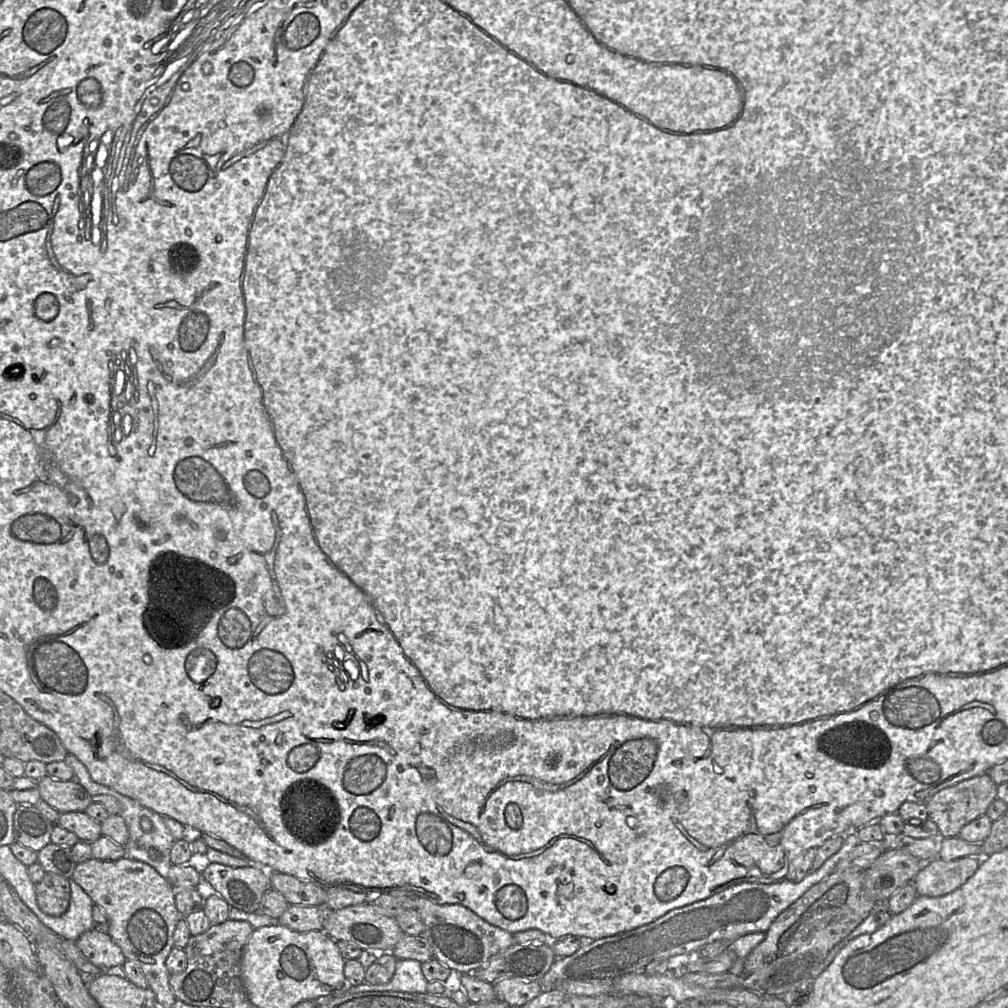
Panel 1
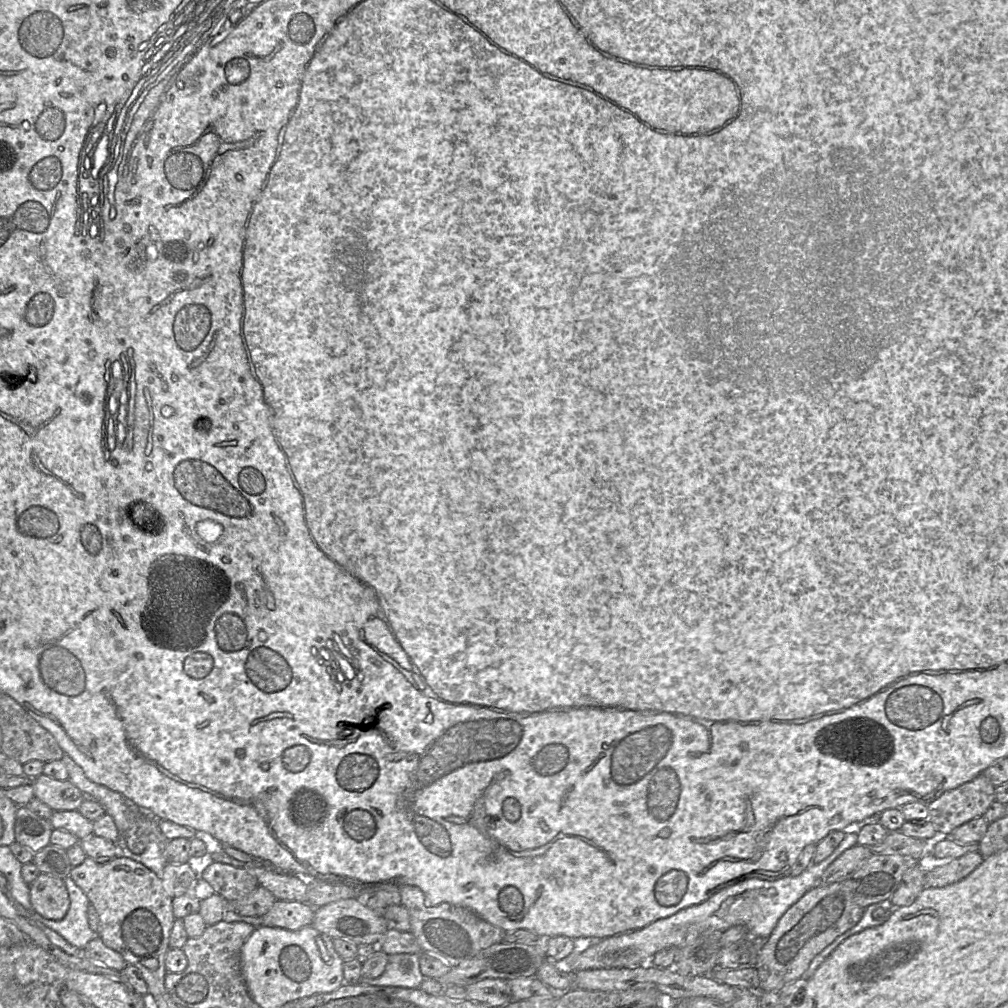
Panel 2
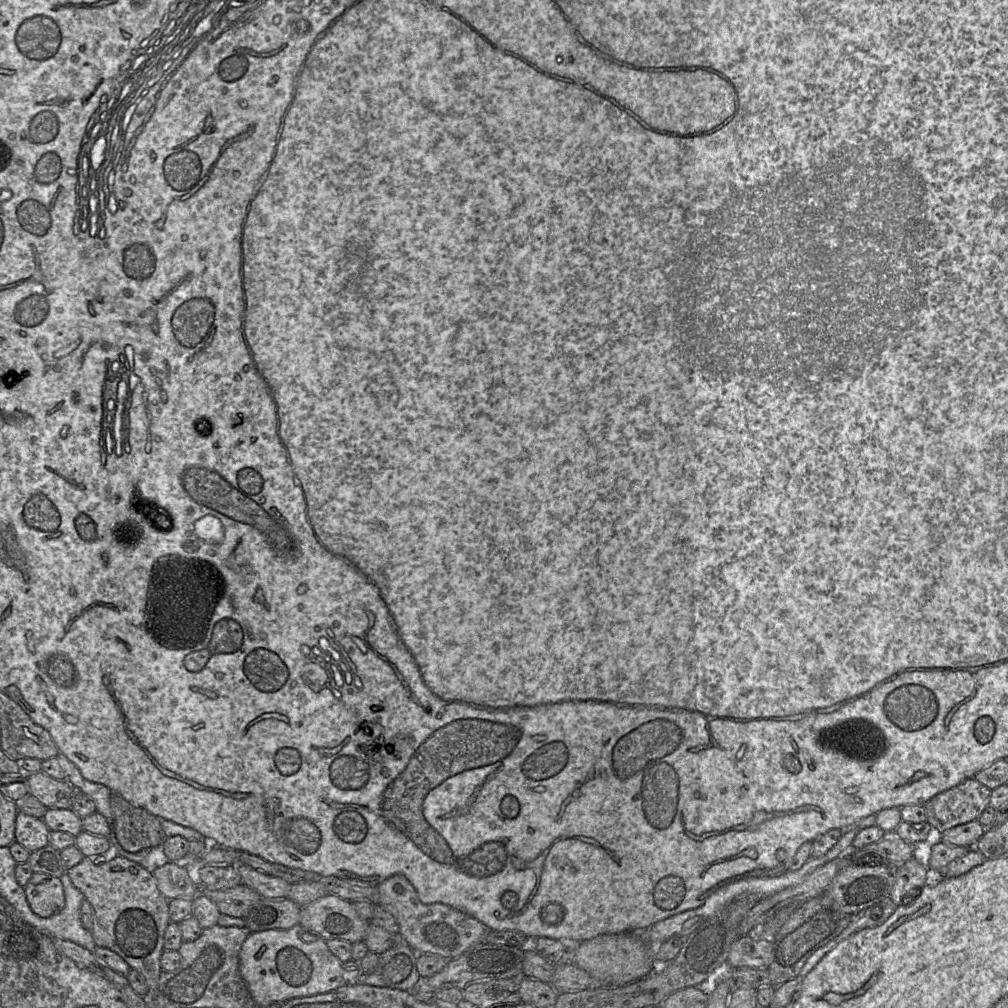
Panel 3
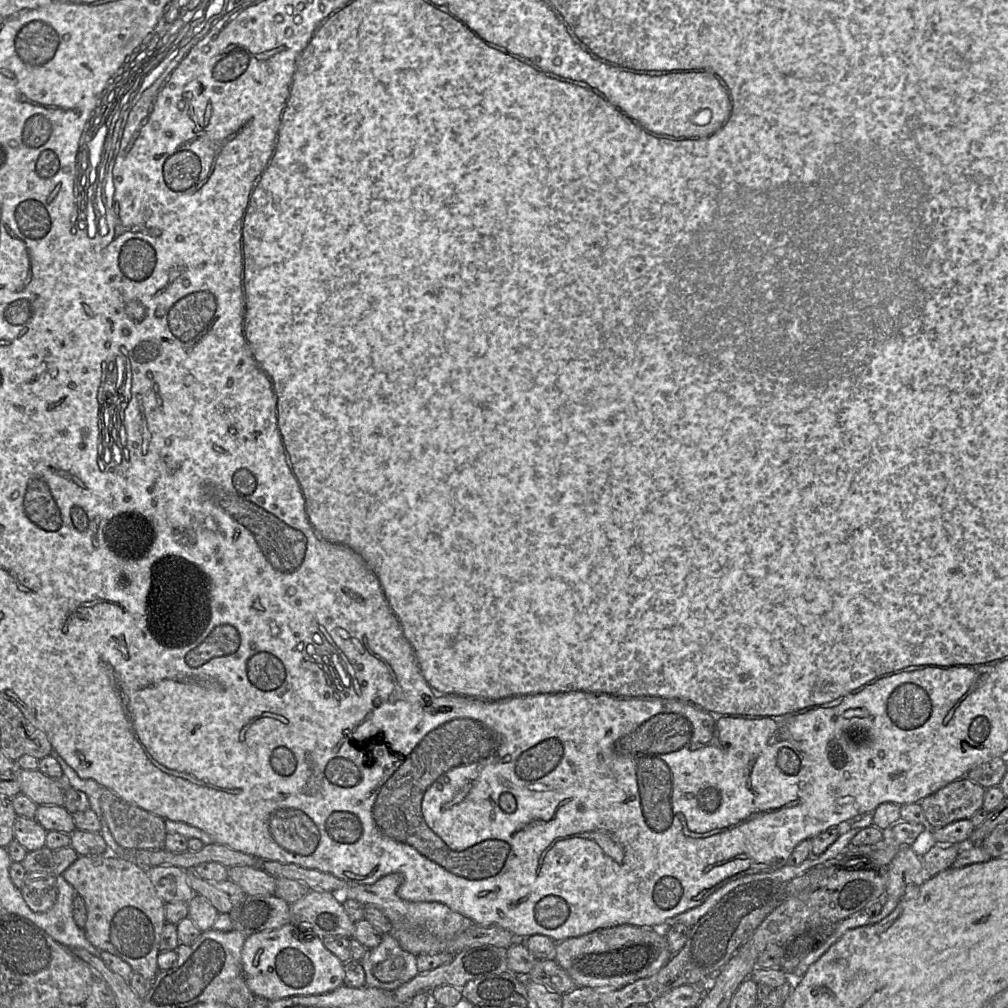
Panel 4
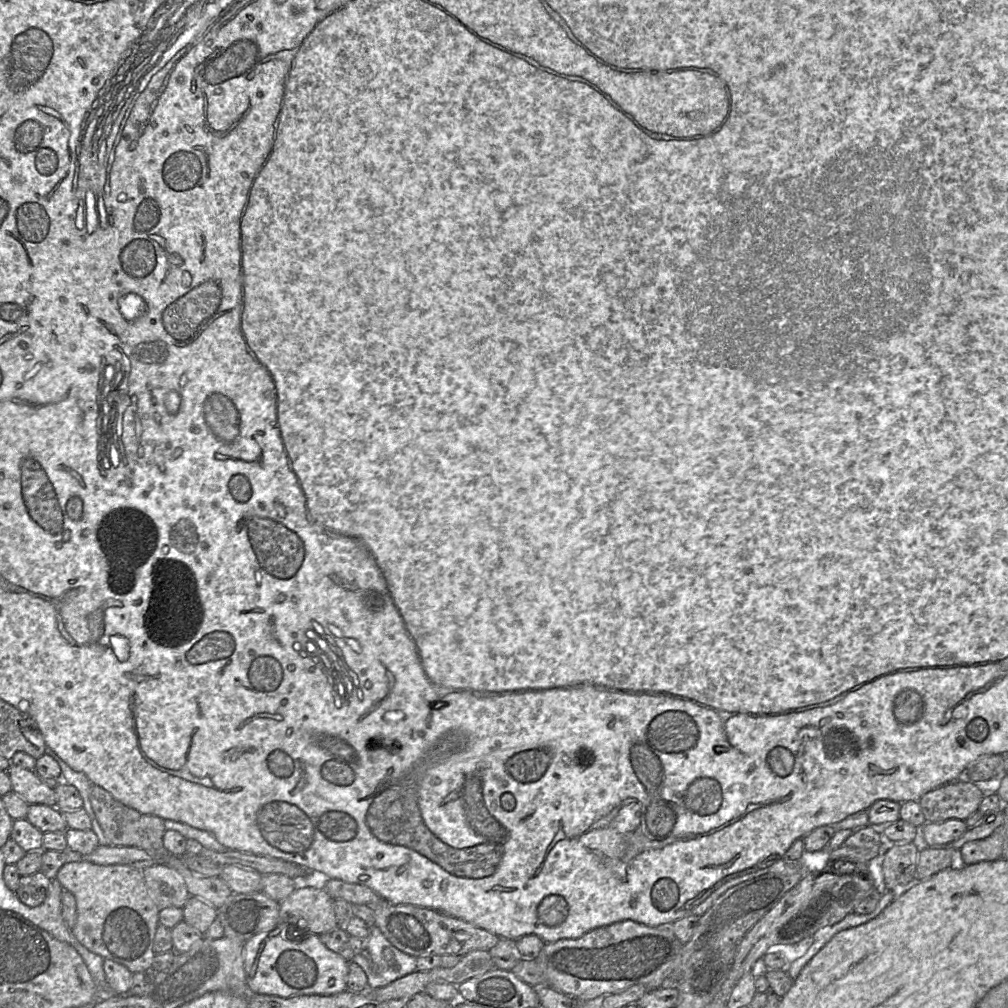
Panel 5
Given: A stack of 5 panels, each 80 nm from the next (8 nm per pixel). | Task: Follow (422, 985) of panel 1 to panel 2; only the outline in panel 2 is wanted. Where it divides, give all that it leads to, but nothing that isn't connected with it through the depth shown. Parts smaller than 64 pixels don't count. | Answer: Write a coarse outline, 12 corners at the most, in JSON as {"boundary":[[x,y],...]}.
{"boundary":[[420,954],[388,955],[370,986],[419,988],[425,977]]}

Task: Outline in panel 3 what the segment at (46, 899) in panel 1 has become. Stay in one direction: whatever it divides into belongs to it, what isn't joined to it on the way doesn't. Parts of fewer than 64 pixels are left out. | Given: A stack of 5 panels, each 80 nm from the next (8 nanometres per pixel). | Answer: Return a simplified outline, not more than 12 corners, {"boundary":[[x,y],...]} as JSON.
{"boundary":[[34,872],[24,887],[41,917],[65,906],[60,878]]}

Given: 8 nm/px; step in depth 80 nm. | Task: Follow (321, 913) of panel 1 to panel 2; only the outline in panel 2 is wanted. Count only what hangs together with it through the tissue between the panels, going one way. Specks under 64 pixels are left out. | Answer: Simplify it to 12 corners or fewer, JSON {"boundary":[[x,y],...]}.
{"boundary":[[277,900],[260,926],[295,931],[311,926],[315,908]]}

